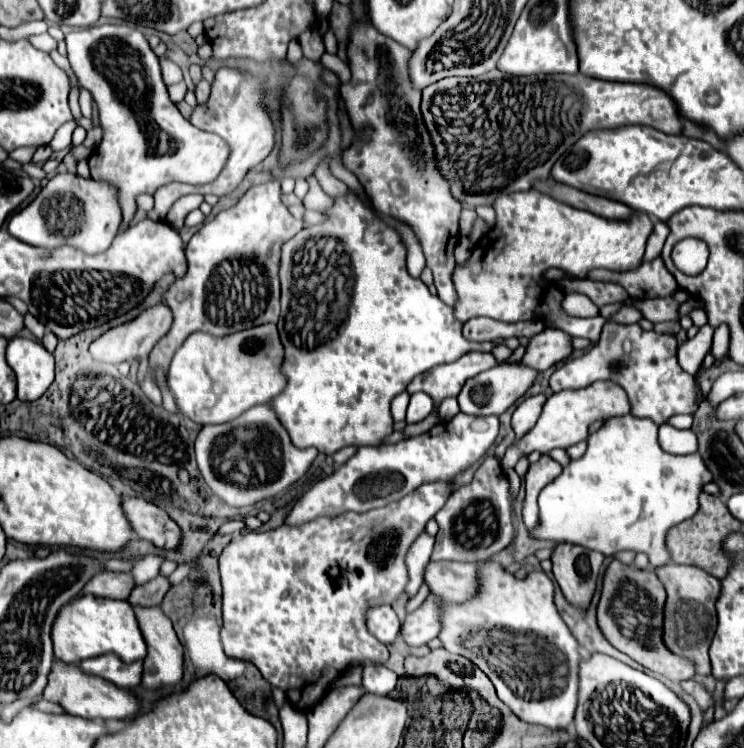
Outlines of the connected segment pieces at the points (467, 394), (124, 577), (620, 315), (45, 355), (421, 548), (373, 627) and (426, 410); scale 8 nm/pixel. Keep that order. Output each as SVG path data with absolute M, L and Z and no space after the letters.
M497 364L491 370L485 370L473 378L469 378L459 394L459 406L461 412L465 414L473 414L473 416L499 416L501 412L505 412L511 404L517 402L517 398L521 398L525 394L525 390L533 384L537 372L531 368L517 364Z
M103 572L93 576L93 580L89 580L89 584L85 584L85 588L77 594L77 598L85 596L85 594L95 594L99 598L115 598L115 600L127 600L129 592L133 590L133 580L127 572Z
M621 306L621 310L617 310L609 318L609 322L617 322L617 324L635 324L637 320L641 320L641 312L635 308L627 308L627 306Z
M11 338L7 362L17 376L17 398L37 400L53 382L53 354L29 338Z
M423 532L415 544L411 546L405 562L407 562L407 568L409 568L409 584L405 588L405 592L409 596L415 596L419 586L423 584L423 574L425 574L425 568L429 564L429 558L431 558L431 552L433 552L433 544L435 544L435 538L431 538L427 532Z
M377 606L367 612L367 628L383 644L393 644L401 632L401 622L391 606Z
M423 392L413 394L413 396L411 396L411 402L409 402L409 408L407 408L407 418L405 418L405 422L407 422L407 424L421 422L423 418L427 418L427 416L431 414L433 406L435 406L435 404L433 404L433 400L431 400L427 394L423 394Z

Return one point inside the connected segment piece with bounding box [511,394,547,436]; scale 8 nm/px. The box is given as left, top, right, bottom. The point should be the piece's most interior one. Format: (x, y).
(527, 412)

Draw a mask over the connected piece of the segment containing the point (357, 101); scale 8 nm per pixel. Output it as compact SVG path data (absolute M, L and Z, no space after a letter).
M355 22L351 30L351 82L341 86L340 97L345 100L355 134L361 136L361 128L369 124L373 126L373 136L363 144L355 138L355 144L343 152L343 164L357 176L379 212L405 222L415 232L423 246L427 266L433 270L437 296L453 306L457 304L457 292L453 286L453 248L459 236L461 204L451 196L449 184L445 184L435 166L431 138L419 110L421 92L411 88L407 74L411 52L389 36L379 34L371 24Z

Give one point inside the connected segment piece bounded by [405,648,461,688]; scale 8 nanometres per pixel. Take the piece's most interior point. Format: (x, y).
(439, 663)

